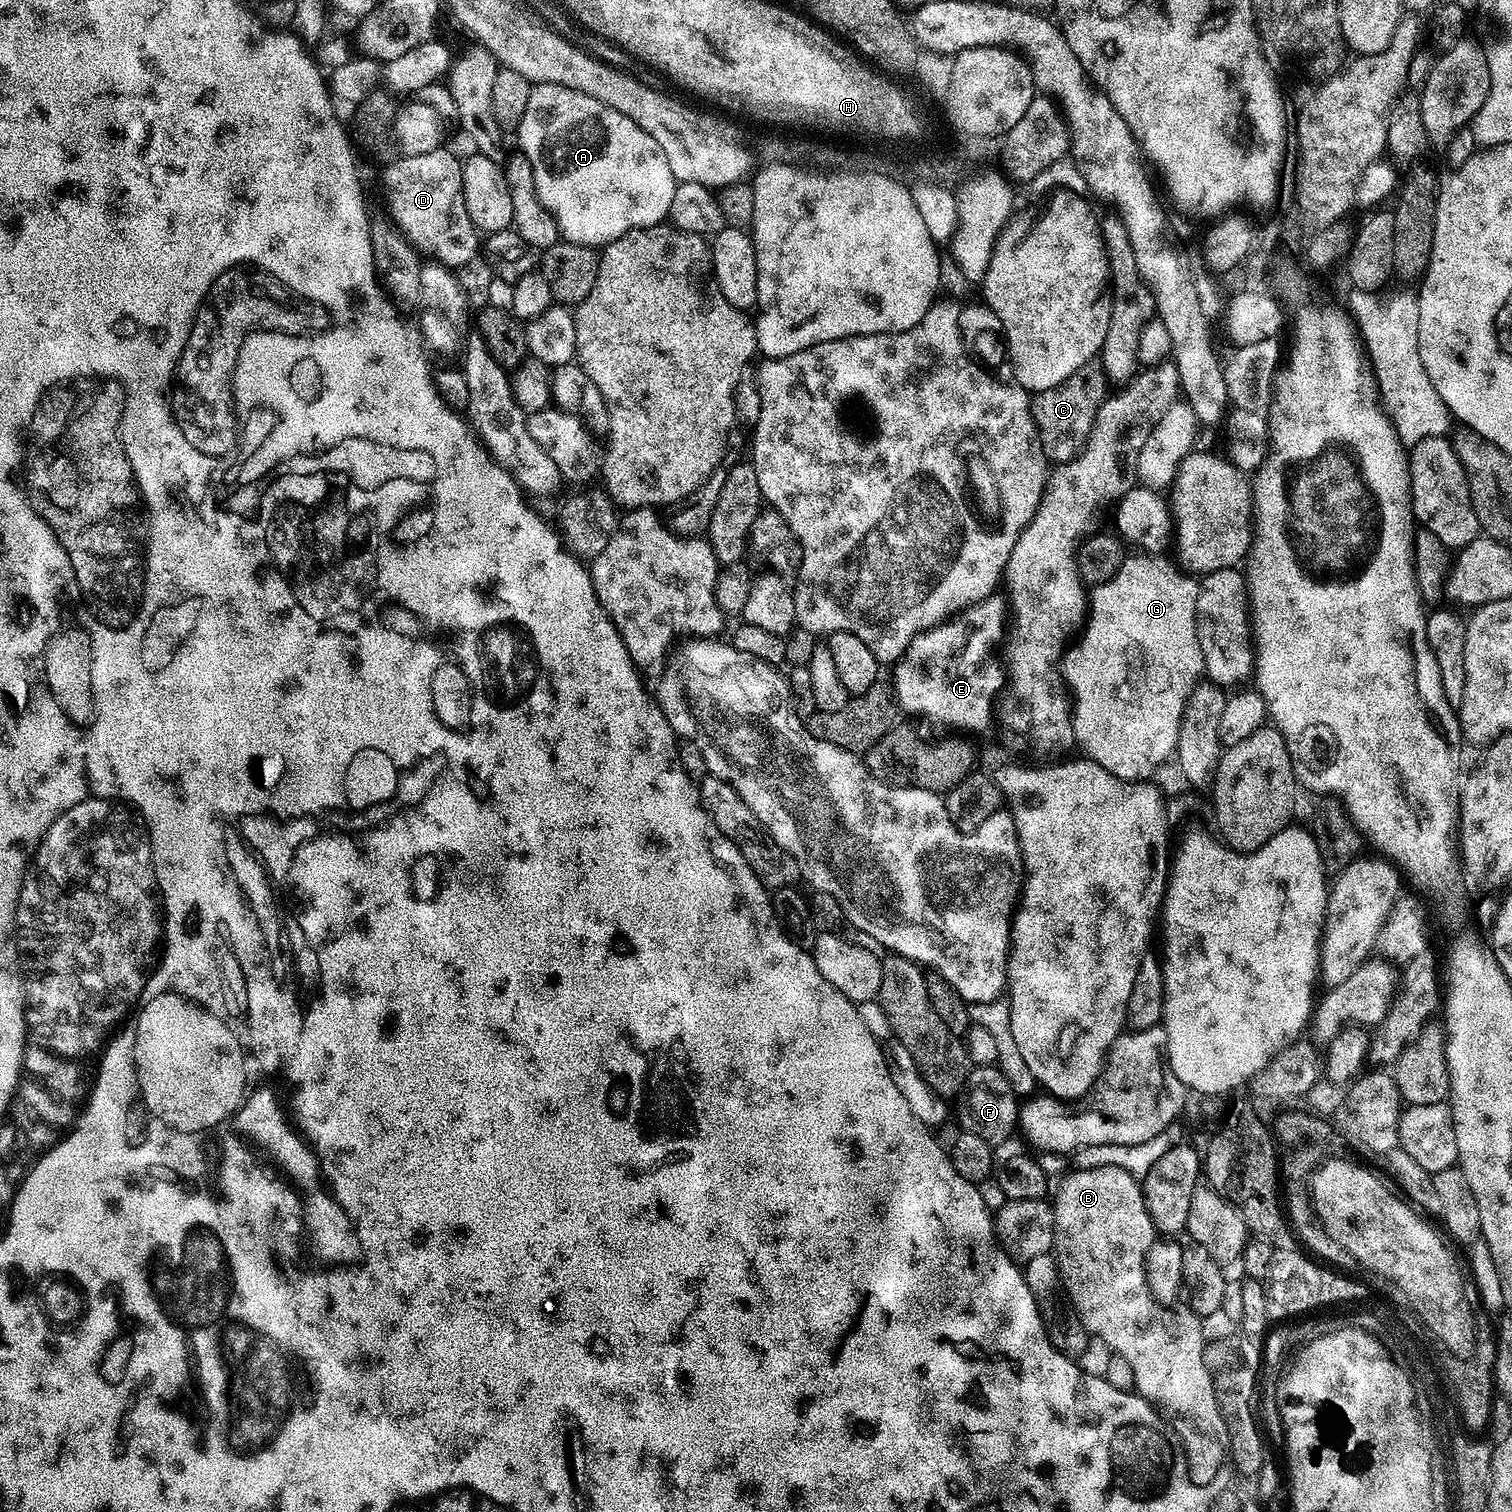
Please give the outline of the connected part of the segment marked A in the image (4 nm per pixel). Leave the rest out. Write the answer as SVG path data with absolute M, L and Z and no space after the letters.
M534 84L526 101L526 114L522 114L519 136L519 151L530 158L530 170L534 170L534 190L538 190L542 206L558 224L561 237L571 244L600 250L630 230L655 228L667 217L678 182L670 174L666 154L642 126L630 122L626 114L602 106L598 98L578 94L578 90L566 86Z

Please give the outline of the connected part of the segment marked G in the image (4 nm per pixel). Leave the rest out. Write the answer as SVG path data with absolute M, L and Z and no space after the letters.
M1135 554L1125 559L1124 565L1105 584L1095 585L1090 592L1090 607L1086 613L1086 623L1082 629L1080 644L1074 648L1069 647L1064 653L1062 661L1062 675L1070 689L1071 697L1074 699L1074 715L1072 718L1072 729L1076 739L1075 747L1081 748L1087 759L1098 762L1102 770L1110 770L1114 778L1123 780L1148 780L1156 772L1156 767L1164 759L1171 757L1178 742L1180 733L1180 719L1184 713L1186 702L1194 690L1196 684L1201 683L1204 676L1204 659L1202 658L1202 646L1198 646L1198 630L1196 629L1196 607L1198 606L1199 583L1189 578L1183 571L1180 571L1173 563L1167 564L1160 560L1156 554Z

